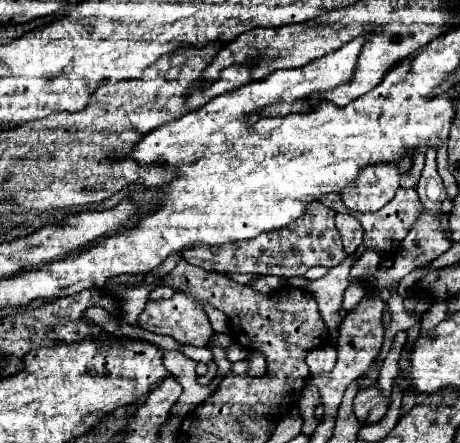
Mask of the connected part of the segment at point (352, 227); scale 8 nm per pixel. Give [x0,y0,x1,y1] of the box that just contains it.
[335,215,363,255]

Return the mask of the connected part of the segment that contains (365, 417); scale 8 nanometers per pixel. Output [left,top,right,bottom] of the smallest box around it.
[353,387,387,425]

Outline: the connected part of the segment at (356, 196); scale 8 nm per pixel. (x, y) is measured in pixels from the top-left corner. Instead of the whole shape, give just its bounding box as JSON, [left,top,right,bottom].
[341,163,399,213]

